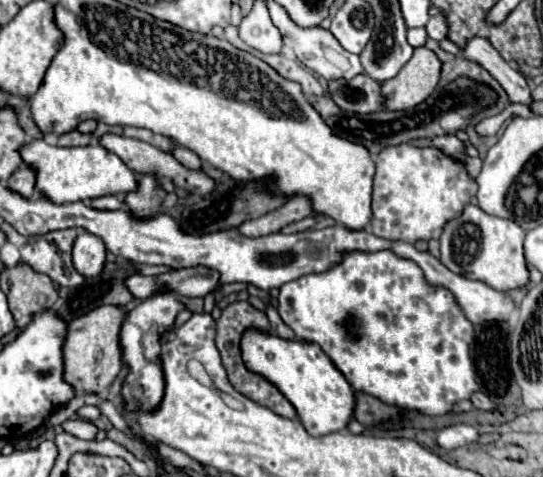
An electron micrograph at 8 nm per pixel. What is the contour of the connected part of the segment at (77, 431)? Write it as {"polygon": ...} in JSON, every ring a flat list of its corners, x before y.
{"polygon":[[67,419,61,423,61,427,71,433,73,437,77,439,83,439,83,441,93,441,99,433,97,425,93,425,91,421,85,421,85,419]]}

